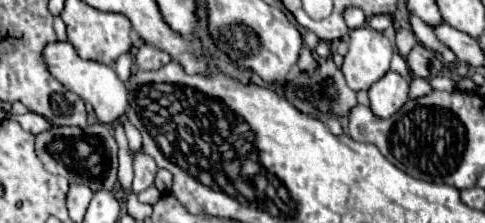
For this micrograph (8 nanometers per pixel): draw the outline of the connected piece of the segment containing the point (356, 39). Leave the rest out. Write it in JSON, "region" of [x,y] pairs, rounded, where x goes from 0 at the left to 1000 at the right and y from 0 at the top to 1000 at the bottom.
{"region":[[[748,117],[724,135],[720,233],[707,269],[707,341],[728,404],[761,404],[798,314],[810,251],[810,206],[794,152]]]}

